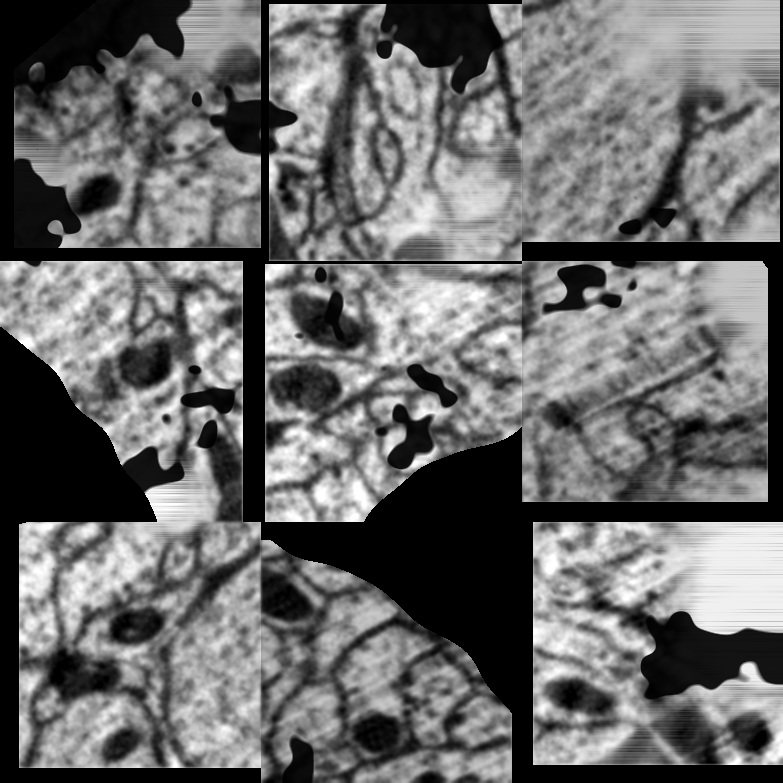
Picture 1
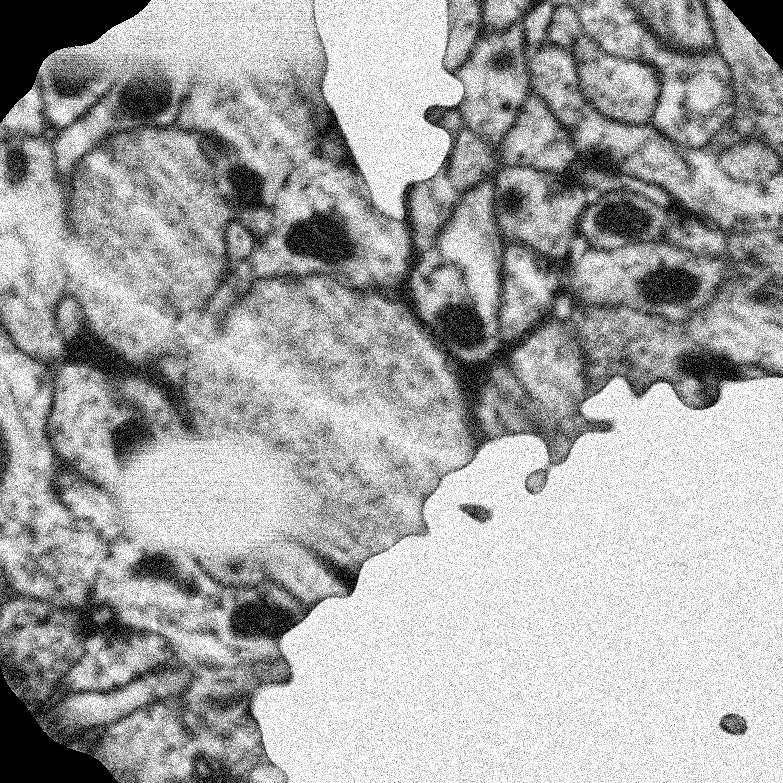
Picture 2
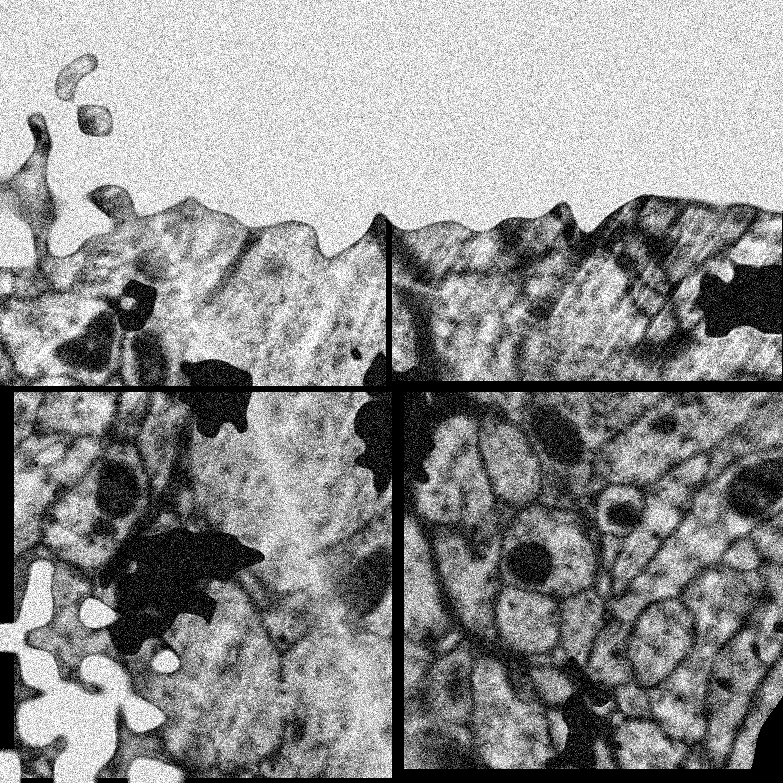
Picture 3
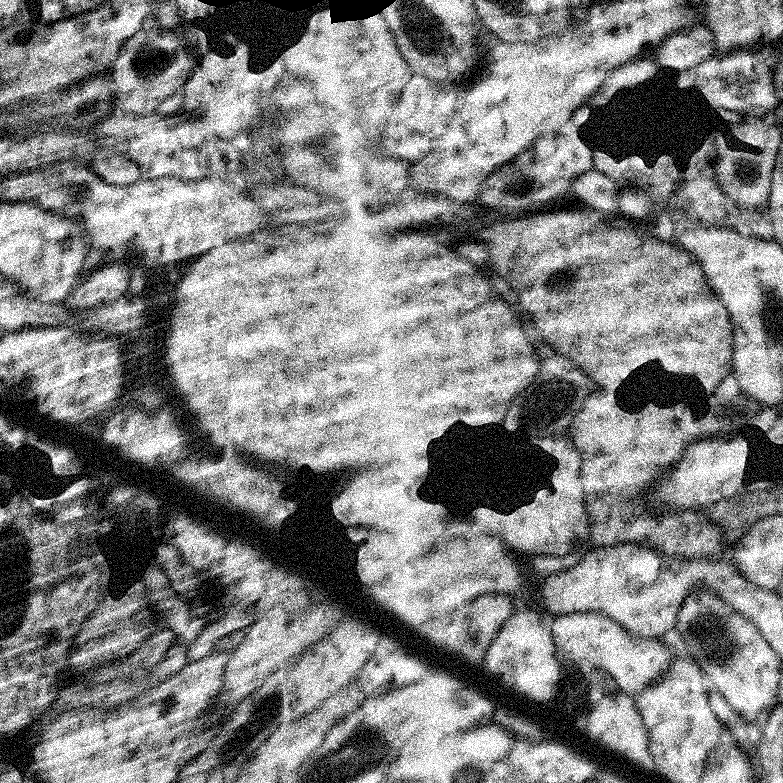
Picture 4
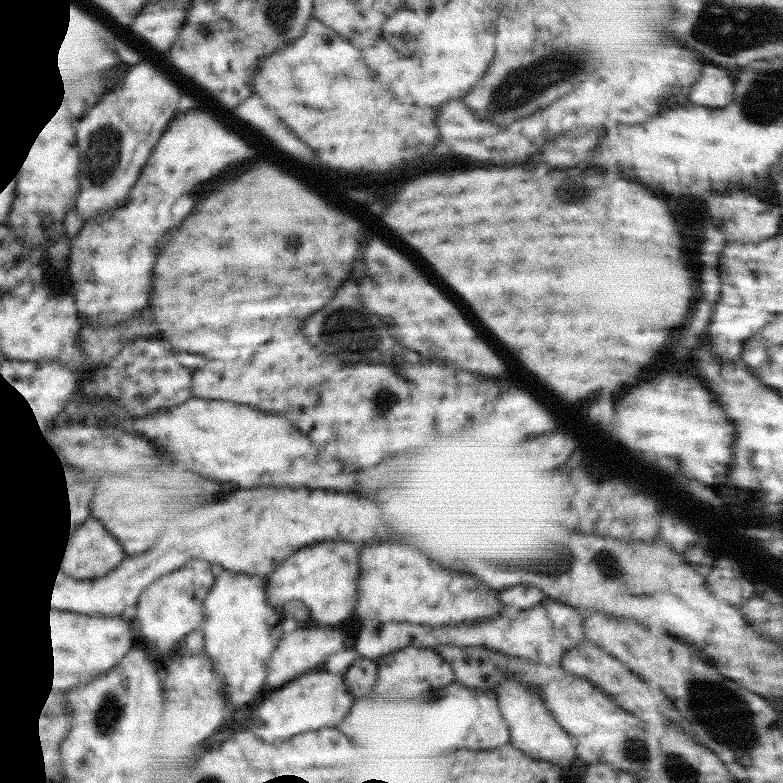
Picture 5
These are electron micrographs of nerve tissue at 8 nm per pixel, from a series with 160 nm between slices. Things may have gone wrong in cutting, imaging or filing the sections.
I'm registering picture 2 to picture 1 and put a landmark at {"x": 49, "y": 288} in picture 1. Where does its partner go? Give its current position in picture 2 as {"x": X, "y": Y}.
{"x": 127, "y": 238}

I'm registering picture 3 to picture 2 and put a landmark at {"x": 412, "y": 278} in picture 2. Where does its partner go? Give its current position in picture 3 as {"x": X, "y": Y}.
{"x": 414, "y": 523}

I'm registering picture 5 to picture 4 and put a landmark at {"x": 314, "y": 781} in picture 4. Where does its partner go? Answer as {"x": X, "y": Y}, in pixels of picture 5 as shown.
{"x": 629, "y": 739}

